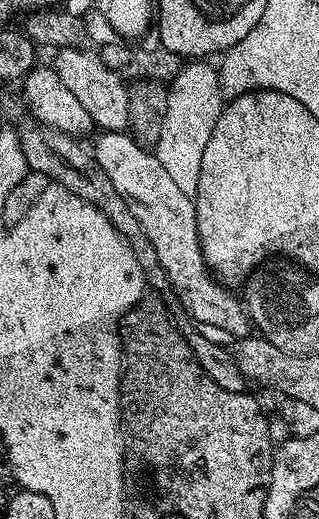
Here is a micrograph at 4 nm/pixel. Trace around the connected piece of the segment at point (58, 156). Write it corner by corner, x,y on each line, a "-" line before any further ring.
29,121
25,128
20,128
19,134
23,155
30,171
43,173
49,178
50,184
59,185
63,189
75,193
75,197
83,197
87,203
95,205
95,209
99,209
99,213
106,215
111,221
111,225
115,225
115,229
119,229
119,233
127,241
127,245
131,245
131,253
135,253
135,261
139,261
139,269
144,282
161,296
170,315
175,317
176,325
181,330
181,336
189,342
189,348
195,353
195,361
199,361
199,365
203,365
203,373
207,373
207,377
211,377
211,381
215,381
215,385
219,385
219,389
227,389
231,393
245,391
247,380
243,377
239,365
235,365
232,350
224,343
207,341
207,337
203,337
203,333
199,333
191,316
182,311
179,297
175,293
167,273
163,273
163,265
159,265
159,256
155,253
155,248
151,246
151,237
147,237
147,233
143,233
143,225
139,225
135,213
131,213
131,209
127,209
127,201
123,201
123,197
119,197
115,185
111,185
107,173
103,173
101,166
93,160
92,154
86,148
84,151
77,144
80,142
74,136
60,131
59,128
49,127
47,124

